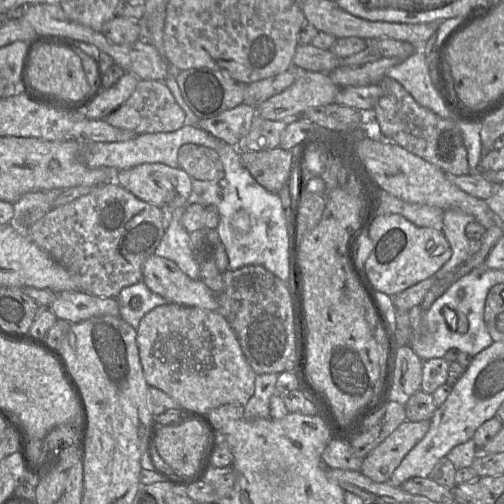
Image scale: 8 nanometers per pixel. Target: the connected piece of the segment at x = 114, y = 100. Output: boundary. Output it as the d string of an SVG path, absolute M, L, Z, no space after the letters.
M126 72L111 88L105 89L83 112L88 120L107 118L113 111L124 104L135 91L140 79L133 73Z

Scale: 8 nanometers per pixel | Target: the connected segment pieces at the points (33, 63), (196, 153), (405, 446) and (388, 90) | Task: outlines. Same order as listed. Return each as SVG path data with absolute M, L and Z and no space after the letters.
M41 45L36 48L26 67L26 76L34 91L46 97L76 101L91 93L90 84L87 82L87 71L80 57L76 51L65 47Z
M184 144L178 151L179 168L191 178L201 181L219 181L224 167L217 151L196 144Z
M406 420L362 461L360 472L376 483L386 483L409 451L430 428L430 420Z
M385 76L379 83L382 96L374 113L383 139L392 141L410 153L432 163L446 174L455 176L470 173L467 149L457 120L451 121L421 106L395 79Z

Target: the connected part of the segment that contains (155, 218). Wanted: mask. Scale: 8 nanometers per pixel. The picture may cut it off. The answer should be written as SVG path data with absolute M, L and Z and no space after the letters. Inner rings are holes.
M114 181L51 209L28 229L27 236L72 275L81 291L102 298L116 298L123 288L143 280L143 264L154 255L165 231L161 208L138 199Z

